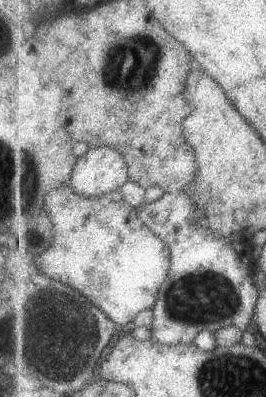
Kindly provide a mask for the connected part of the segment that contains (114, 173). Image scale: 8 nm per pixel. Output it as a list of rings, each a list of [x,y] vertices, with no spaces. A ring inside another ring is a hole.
[[[96,147],[78,158],[70,185],[86,197],[102,197],[122,187],[129,177],[125,156],[114,147]]]

